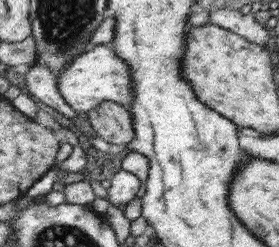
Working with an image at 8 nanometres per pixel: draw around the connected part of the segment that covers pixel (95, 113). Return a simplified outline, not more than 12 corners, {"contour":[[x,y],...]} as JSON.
{"contour":[[116,101],[86,112],[115,149],[135,139],[133,114]]}

